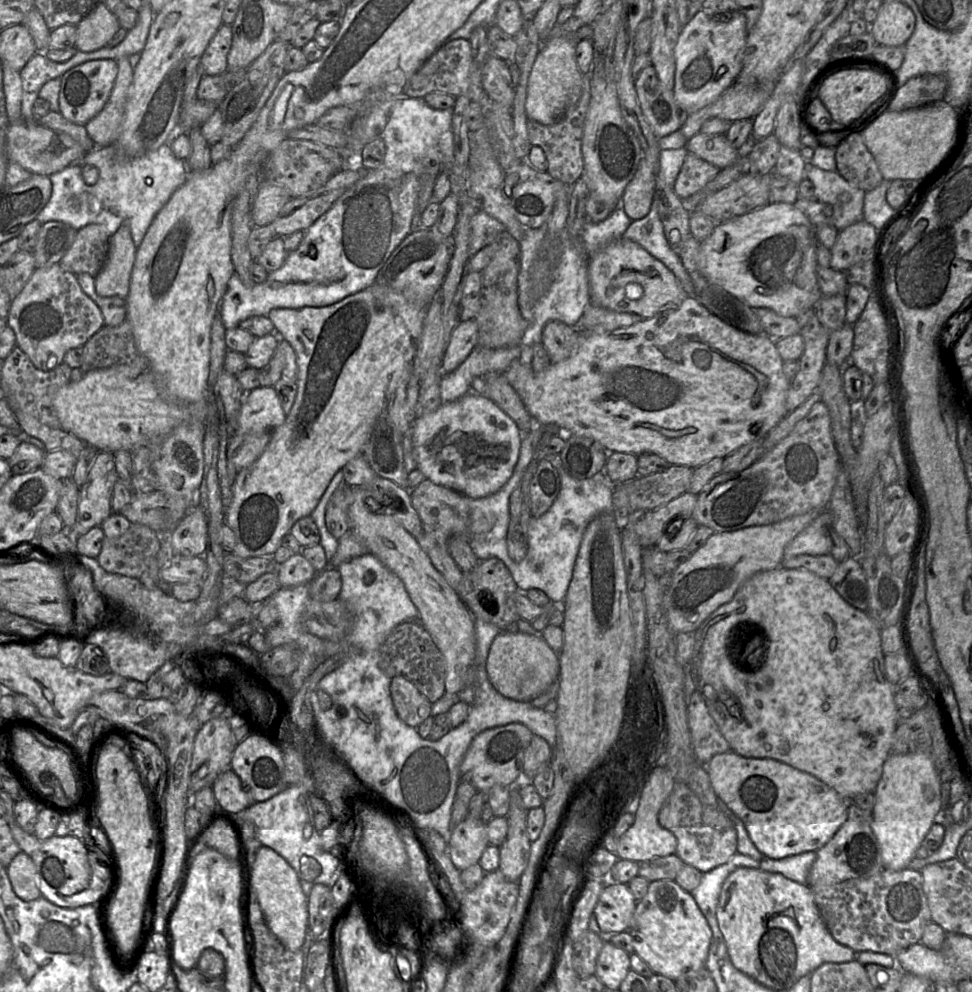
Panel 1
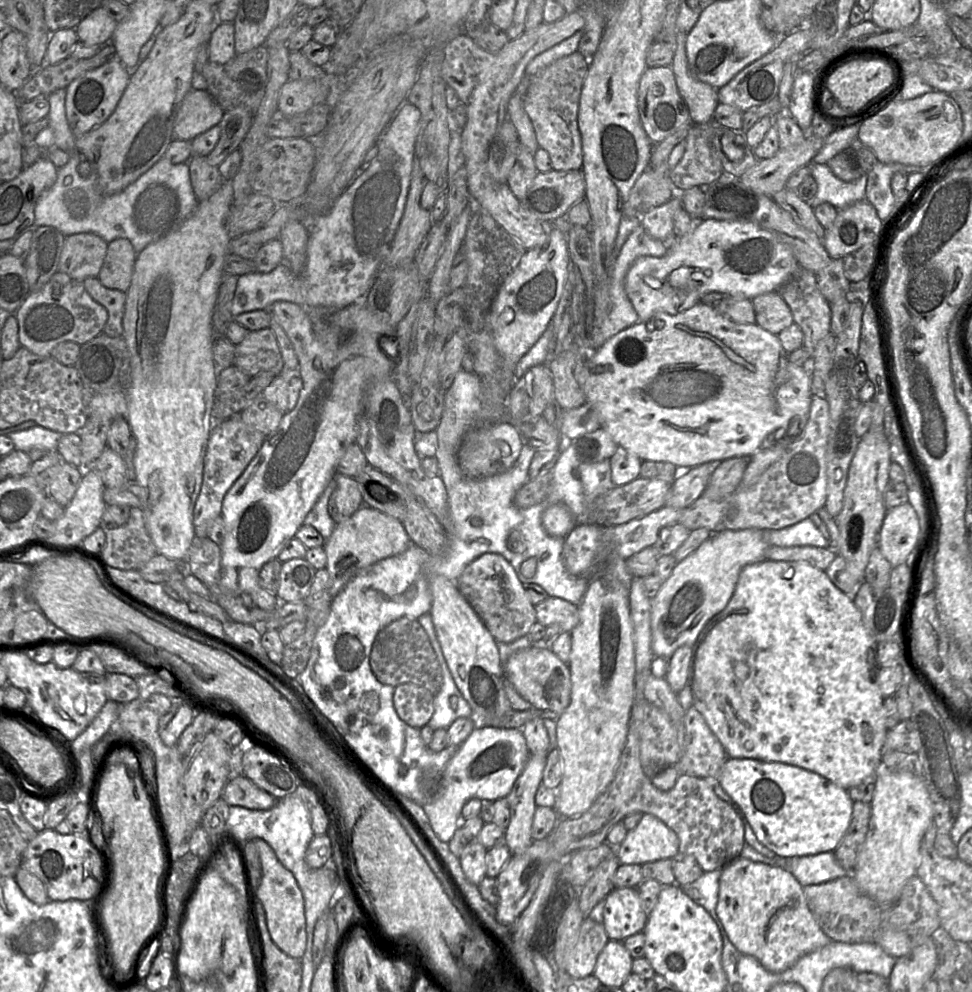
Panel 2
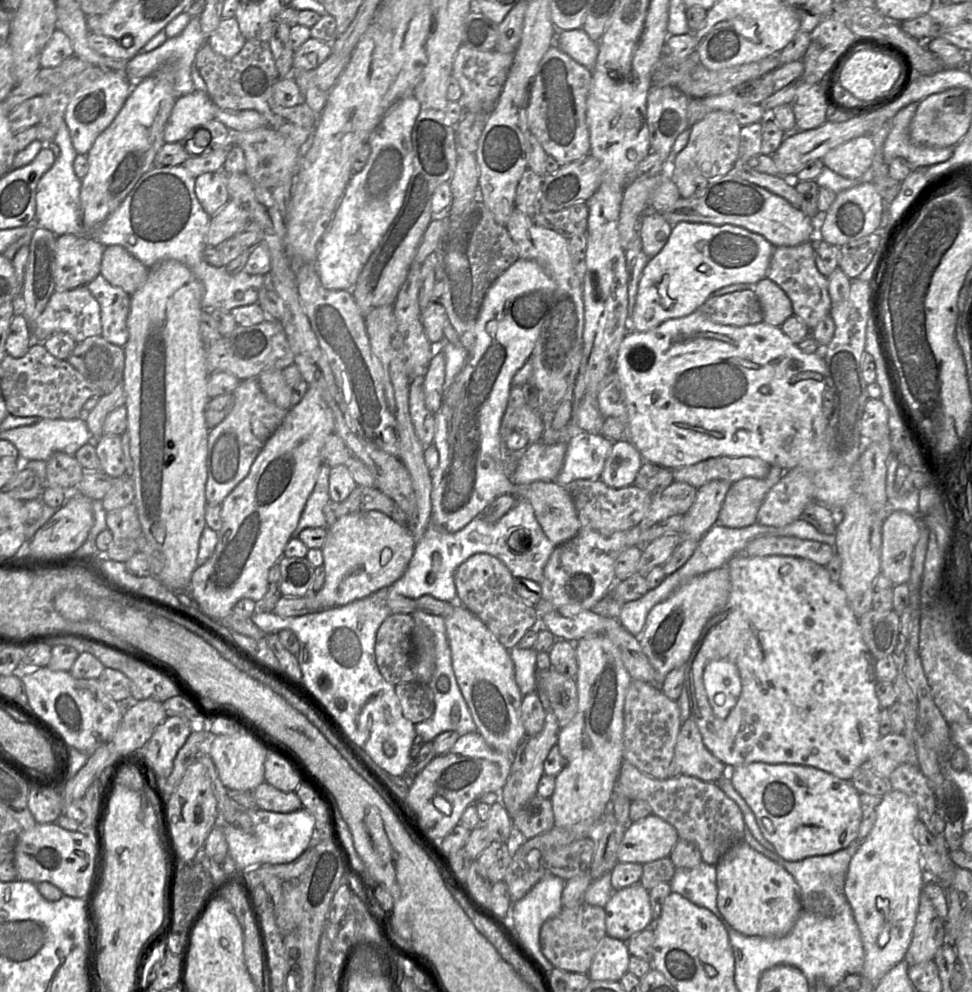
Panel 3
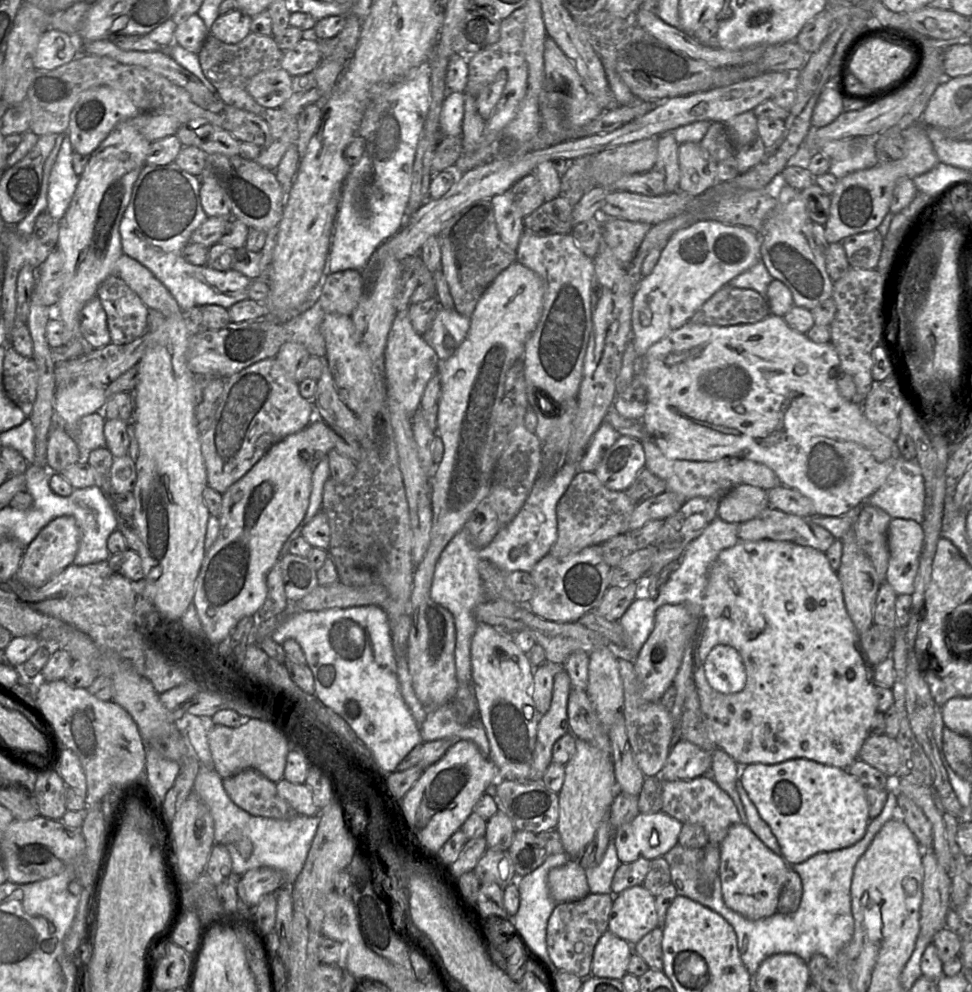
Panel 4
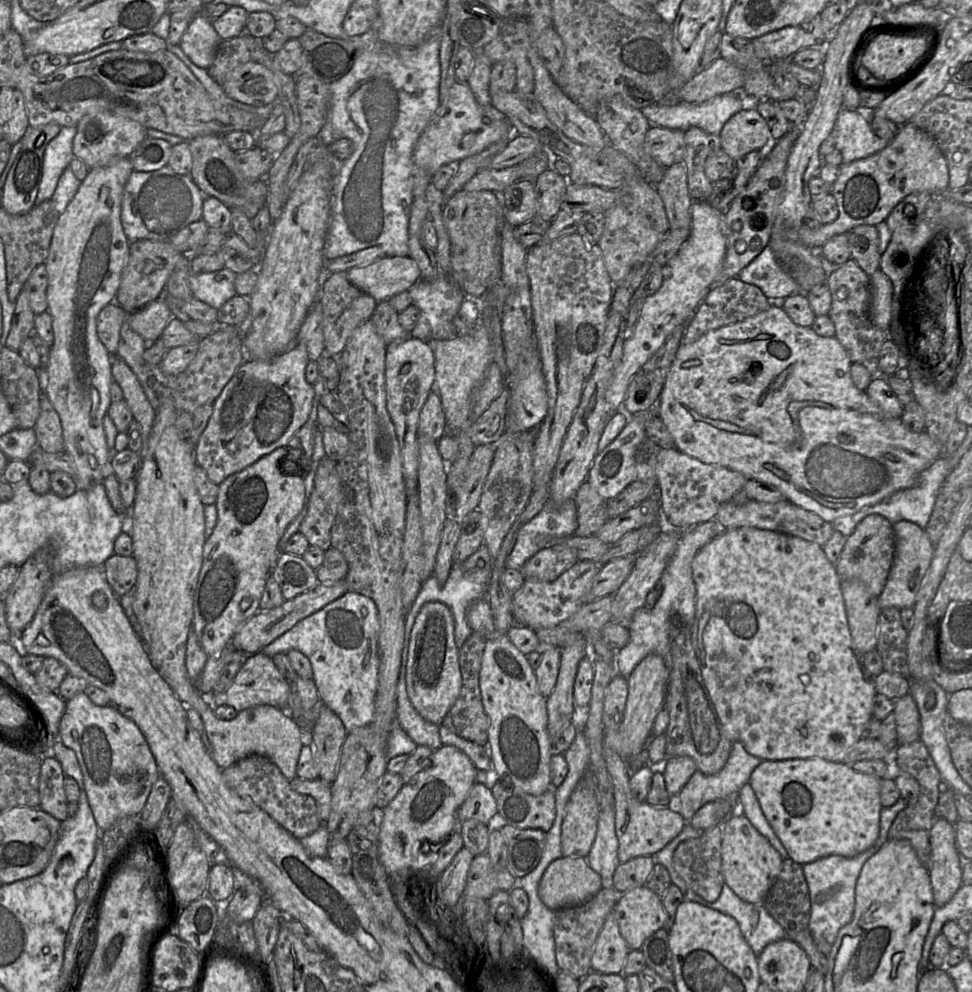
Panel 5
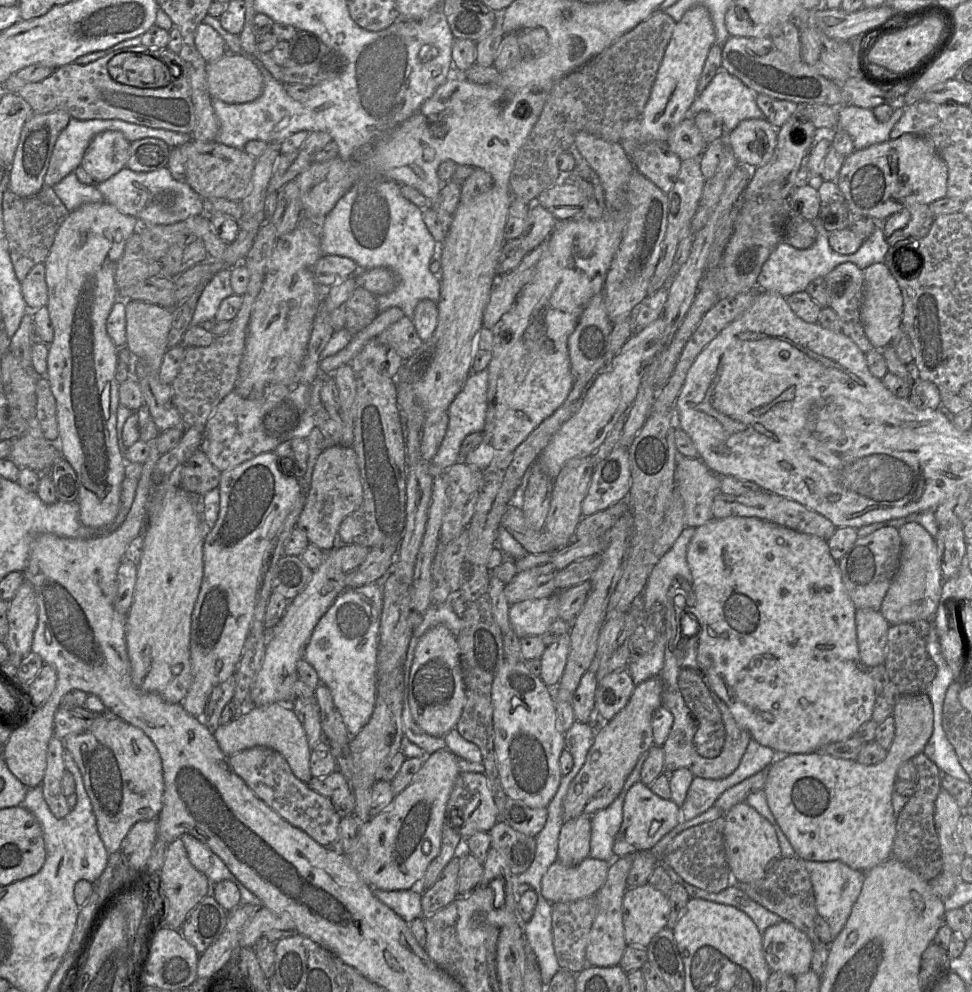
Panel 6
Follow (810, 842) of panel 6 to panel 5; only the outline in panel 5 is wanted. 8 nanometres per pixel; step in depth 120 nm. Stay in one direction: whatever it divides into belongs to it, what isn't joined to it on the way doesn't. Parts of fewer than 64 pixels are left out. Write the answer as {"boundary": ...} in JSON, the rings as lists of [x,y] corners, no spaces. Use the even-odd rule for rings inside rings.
{"boundary":[[[910,692],[895,701],[893,713],[896,719],[898,745],[919,740],[921,734],[920,714]],[[812,758],[763,761],[751,774],[749,784],[757,796],[766,819],[785,847],[788,853],[788,858],[798,864],[805,865],[830,855],[841,855],[849,858],[854,857],[875,844],[880,833],[880,813],[883,808],[880,800],[882,779],[883,778],[855,771],[851,765],[843,762],[833,762],[822,758]]]}

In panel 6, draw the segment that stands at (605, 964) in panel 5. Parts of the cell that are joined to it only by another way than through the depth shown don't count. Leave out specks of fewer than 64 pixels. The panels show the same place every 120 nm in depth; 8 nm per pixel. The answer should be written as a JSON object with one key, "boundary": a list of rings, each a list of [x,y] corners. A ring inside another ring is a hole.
{"boundary":[[[632,855],[615,857],[610,863],[607,878],[595,894],[597,899],[597,912],[594,918],[588,943],[586,946],[587,966],[609,967],[619,965],[627,947],[624,937],[622,917],[623,898],[627,886],[627,877],[633,862]]]}

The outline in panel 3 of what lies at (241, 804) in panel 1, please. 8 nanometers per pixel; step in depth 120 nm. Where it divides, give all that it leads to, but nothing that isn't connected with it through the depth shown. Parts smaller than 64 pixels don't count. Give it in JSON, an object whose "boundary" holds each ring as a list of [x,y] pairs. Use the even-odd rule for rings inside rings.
{"boundary":[[[266,782],[251,792],[260,810],[290,813],[303,808],[295,792],[282,792]]]}

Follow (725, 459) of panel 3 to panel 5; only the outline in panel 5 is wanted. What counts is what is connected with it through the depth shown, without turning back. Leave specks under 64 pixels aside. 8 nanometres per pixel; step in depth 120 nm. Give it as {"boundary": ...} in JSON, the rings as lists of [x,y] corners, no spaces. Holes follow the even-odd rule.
{"boundary":[[[662,448],[656,463],[657,496],[661,503],[661,519],[665,526],[685,530],[712,520],[719,508],[740,491],[748,478],[722,466],[703,463],[676,448]]]}

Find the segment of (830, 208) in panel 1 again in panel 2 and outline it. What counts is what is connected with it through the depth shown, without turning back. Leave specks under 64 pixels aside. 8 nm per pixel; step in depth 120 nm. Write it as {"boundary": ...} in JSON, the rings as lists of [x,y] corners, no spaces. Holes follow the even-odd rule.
{"boundary":[[[810,164],[810,175],[817,184],[815,196],[808,202],[814,209],[819,204],[828,202],[838,210],[843,210],[859,201],[866,200],[866,186],[868,175],[852,182],[845,182],[834,175],[827,164]]]}

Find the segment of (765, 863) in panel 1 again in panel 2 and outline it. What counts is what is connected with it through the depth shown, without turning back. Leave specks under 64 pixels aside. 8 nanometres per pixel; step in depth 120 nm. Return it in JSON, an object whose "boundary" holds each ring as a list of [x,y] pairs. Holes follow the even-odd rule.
{"boundary":[[[834,852],[787,858],[785,867],[802,886],[822,884],[848,874],[837,861]]]}

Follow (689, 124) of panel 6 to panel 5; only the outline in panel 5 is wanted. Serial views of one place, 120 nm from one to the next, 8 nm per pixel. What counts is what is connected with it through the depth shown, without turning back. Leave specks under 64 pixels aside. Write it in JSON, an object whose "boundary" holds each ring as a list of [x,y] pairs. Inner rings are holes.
{"boundary":[[[652,124],[645,136],[645,149],[665,168],[683,162],[685,155],[685,131],[664,128]]]}

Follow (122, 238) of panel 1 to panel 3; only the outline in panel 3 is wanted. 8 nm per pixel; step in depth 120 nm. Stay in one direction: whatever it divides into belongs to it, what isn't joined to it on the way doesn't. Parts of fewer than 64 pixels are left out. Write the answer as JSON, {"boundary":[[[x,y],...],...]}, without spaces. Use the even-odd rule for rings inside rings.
{"boundary":[[[120,245],[104,248],[100,274],[132,295],[147,280],[149,269]]]}

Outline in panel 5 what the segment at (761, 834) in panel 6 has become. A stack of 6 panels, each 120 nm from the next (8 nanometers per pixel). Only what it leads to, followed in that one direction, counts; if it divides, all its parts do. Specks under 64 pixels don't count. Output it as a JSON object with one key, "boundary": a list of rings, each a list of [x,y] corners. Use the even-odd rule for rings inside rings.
{"boundary":[[[740,811],[722,824],[722,869],[724,883],[743,901],[763,904],[773,881],[781,870],[783,858]]]}

